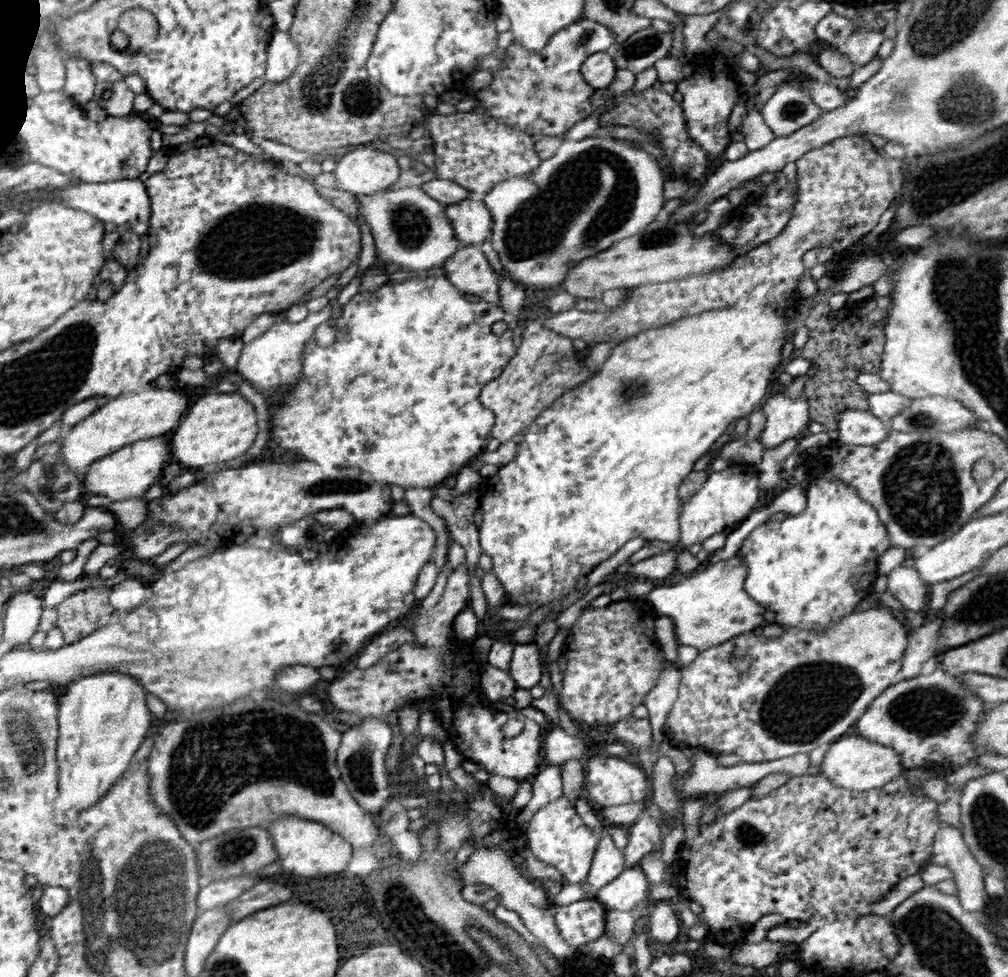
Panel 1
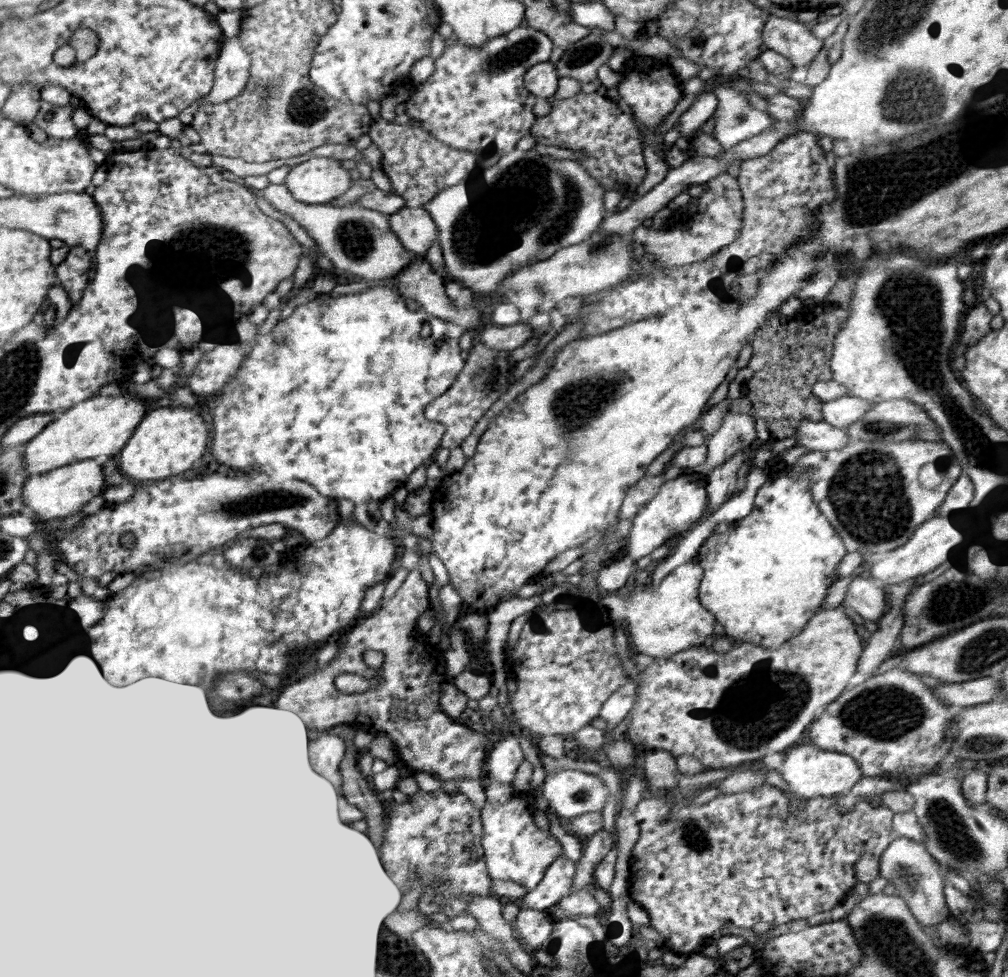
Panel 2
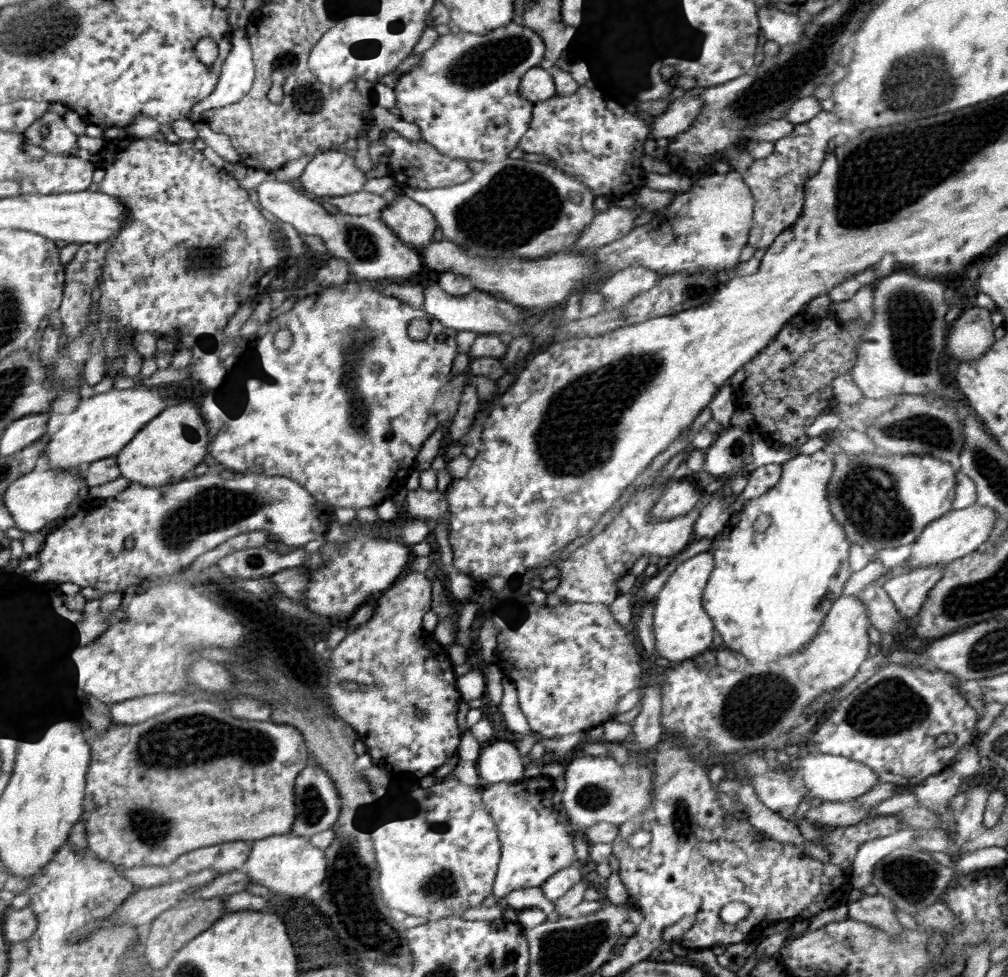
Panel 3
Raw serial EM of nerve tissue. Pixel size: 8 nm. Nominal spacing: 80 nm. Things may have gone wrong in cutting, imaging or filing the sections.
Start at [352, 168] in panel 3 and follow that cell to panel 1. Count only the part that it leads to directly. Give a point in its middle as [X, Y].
[366, 172]

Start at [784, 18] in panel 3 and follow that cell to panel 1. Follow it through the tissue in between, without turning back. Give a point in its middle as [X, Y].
[862, 47]

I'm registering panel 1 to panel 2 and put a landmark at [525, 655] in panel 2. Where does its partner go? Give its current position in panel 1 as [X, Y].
[575, 645]

